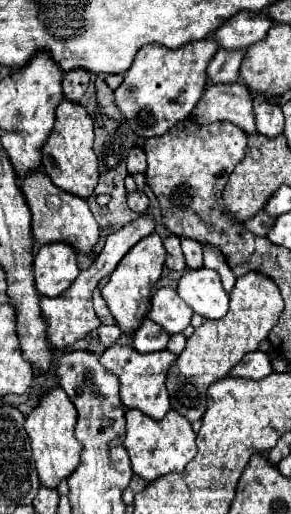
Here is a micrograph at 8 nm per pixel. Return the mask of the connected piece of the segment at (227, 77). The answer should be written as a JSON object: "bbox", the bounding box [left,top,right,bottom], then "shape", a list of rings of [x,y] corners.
{"bbox":[207,49,243,85],"shape":[[[219,49],[207,67],[207,85],[235,83],[239,79],[243,51]]]}

